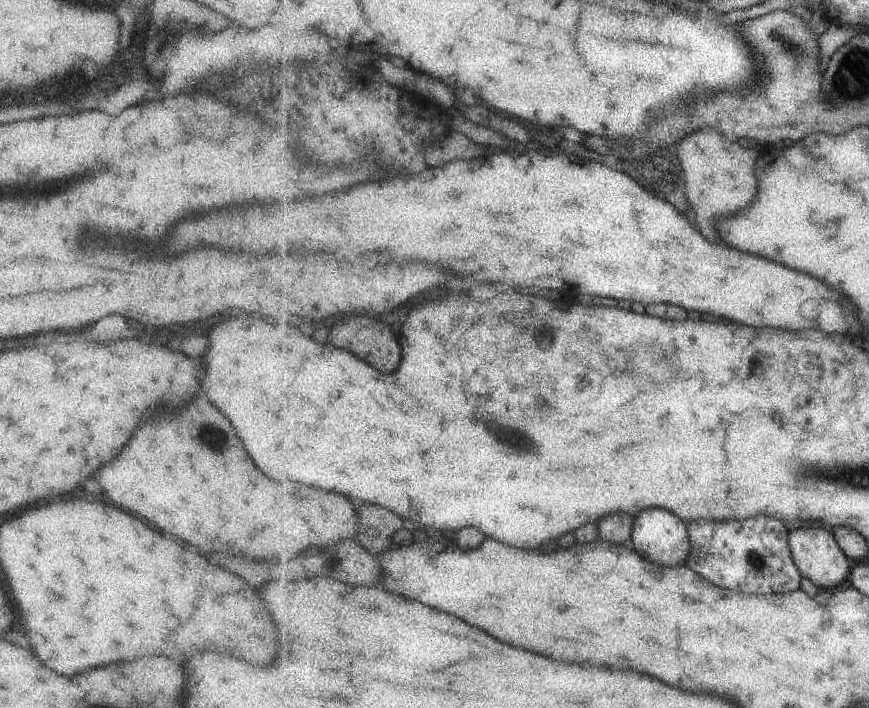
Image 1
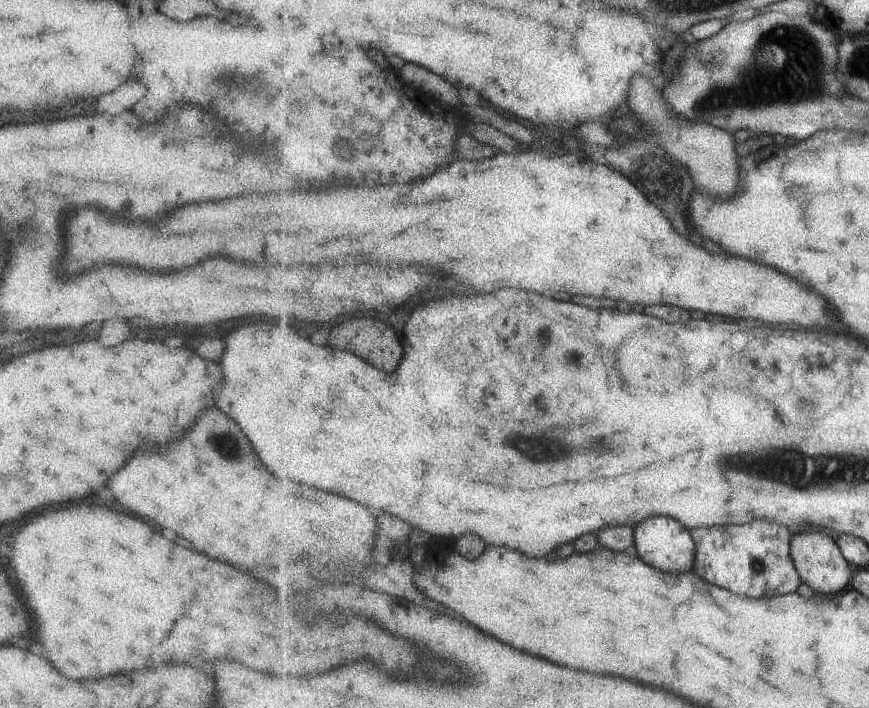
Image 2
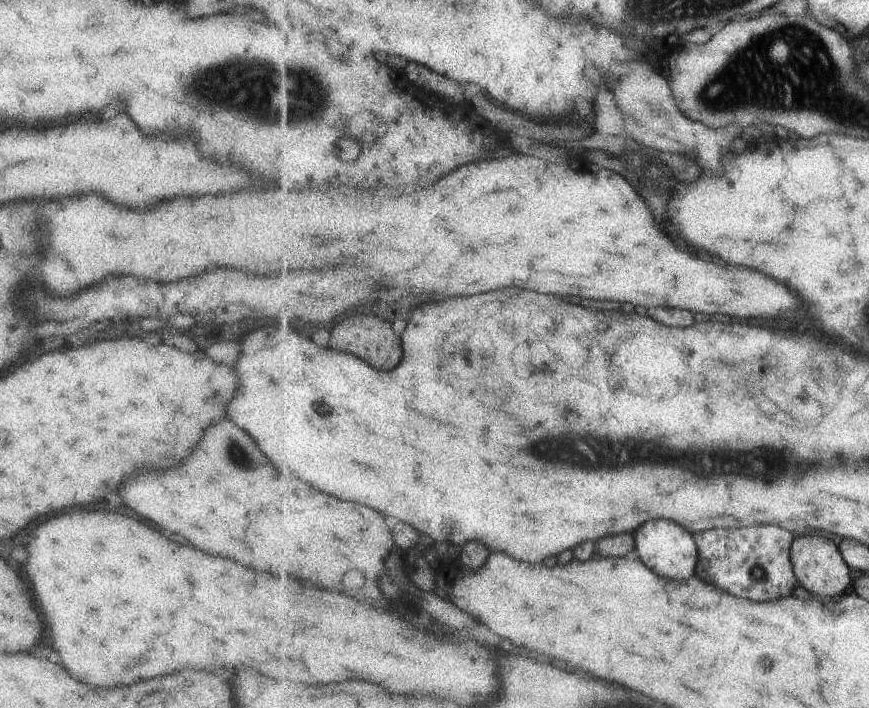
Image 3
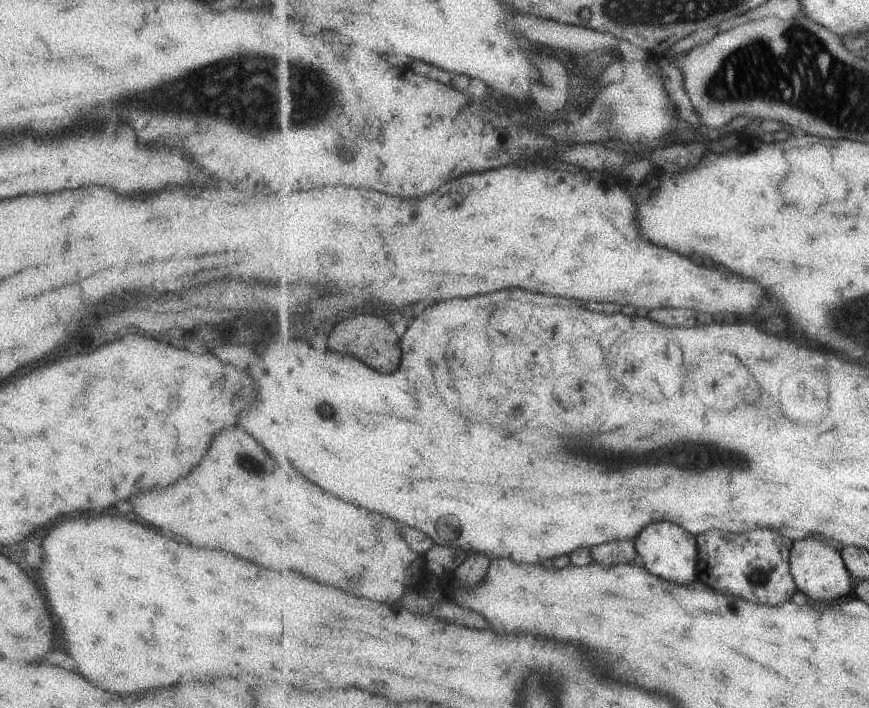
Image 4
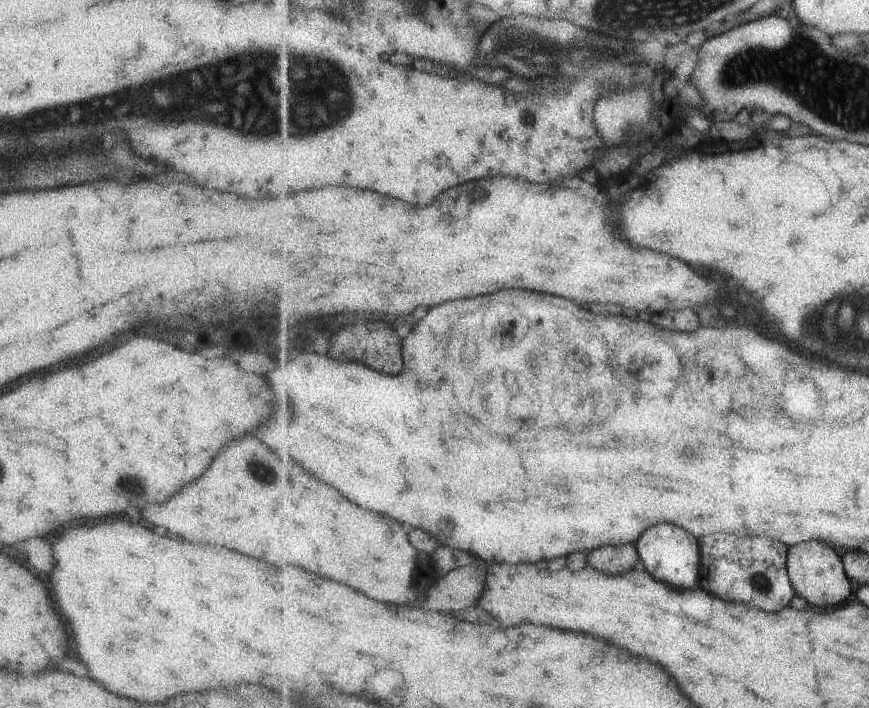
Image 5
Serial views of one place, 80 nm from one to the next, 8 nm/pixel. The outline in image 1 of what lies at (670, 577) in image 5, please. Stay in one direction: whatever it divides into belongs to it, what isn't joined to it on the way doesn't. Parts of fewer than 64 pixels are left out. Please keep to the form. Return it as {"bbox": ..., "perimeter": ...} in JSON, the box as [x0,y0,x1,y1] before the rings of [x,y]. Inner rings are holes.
{"bbox":[631,508,692,566],"perimeter":[[[653,508],[642,511],[635,518],[631,540],[637,546],[639,554],[649,556],[647,560],[657,562],[661,566],[686,565],[692,549],[688,523],[679,518],[677,514],[673,514],[673,512],[665,509],[657,510],[657,508]]]}

